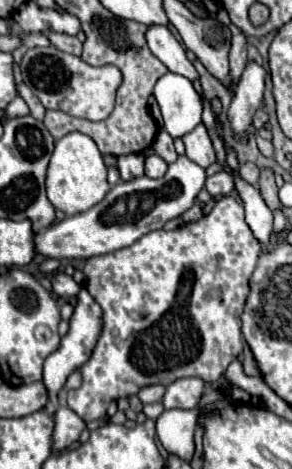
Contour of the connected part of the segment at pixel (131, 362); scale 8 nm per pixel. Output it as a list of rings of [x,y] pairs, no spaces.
[[[227,195],[219,197],[215,207],[195,223],[173,231],[151,231],[129,247],[87,259],[83,267],[87,277],[85,287],[103,309],[103,329],[93,355],[81,367],[83,385],[67,393],[67,405],[83,421],[97,421],[113,399],[129,397],[145,385],[159,383],[167,387],[171,381],[191,375],[217,383],[229,363],[243,351],[241,315],[259,253],[261,245],[245,223],[243,203]]]

